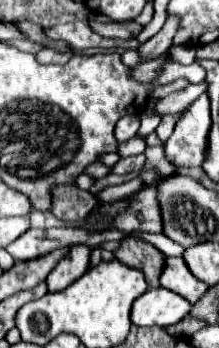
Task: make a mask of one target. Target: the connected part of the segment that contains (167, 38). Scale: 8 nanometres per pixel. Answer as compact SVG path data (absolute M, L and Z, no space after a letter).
M170 16L170 20L166 20L166 24L162 26L162 30L156 36L152 36L148 42L138 46L140 58L142 60L154 60L154 58L166 54L172 46L172 38L174 38L176 30L178 30L178 20L174 20L174 16Z

